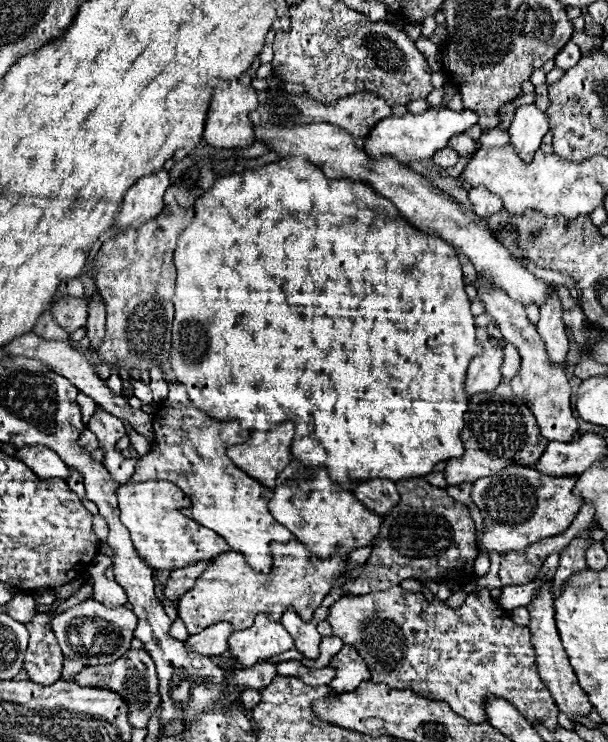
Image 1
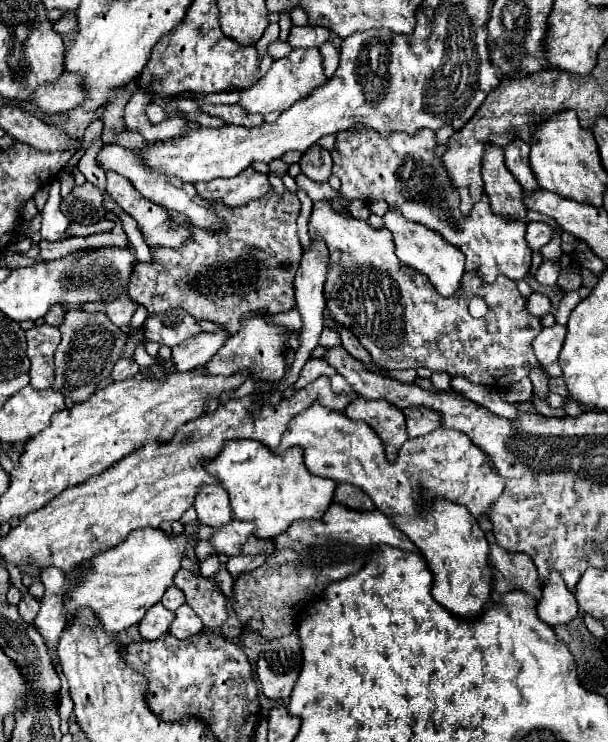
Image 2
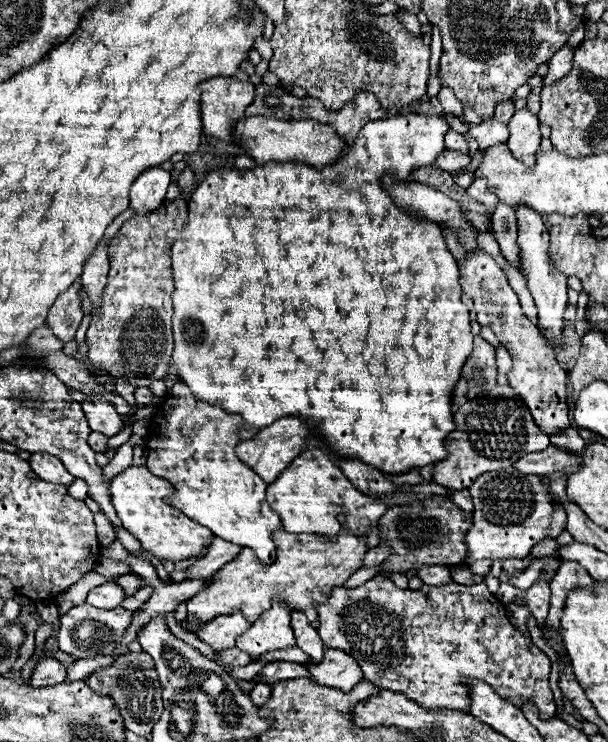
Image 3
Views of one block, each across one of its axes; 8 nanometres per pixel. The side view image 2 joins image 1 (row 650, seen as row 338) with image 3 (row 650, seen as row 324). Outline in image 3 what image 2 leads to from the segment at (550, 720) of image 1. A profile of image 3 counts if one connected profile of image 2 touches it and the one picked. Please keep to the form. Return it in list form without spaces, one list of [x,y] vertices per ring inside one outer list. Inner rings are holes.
[[[372,578],[366,584],[346,590],[336,588],[326,604],[318,608],[320,628],[318,634],[328,648],[344,650],[356,658],[364,672],[364,680],[376,684],[378,688],[396,690],[412,698],[424,708],[448,708],[448,710],[470,710],[470,694],[466,680],[476,678],[490,684],[502,698],[522,708],[526,702],[534,702],[542,714],[542,720],[552,720],[556,716],[556,704],[548,684],[550,658],[534,644],[526,632],[516,630],[502,606],[502,602],[488,592],[486,584],[462,586],[428,586],[420,590],[396,588],[388,578]]]

